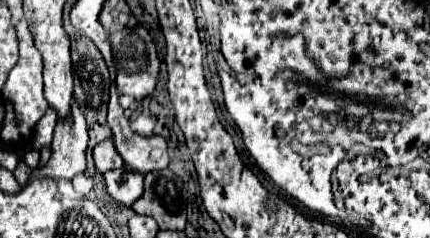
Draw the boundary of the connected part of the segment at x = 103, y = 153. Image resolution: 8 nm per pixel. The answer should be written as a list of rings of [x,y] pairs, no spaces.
[[[112,140],[100,142],[100,144],[94,148],[94,164],[96,164],[96,170],[98,170],[100,174],[124,166],[124,162],[122,162],[120,154],[116,152]]]

